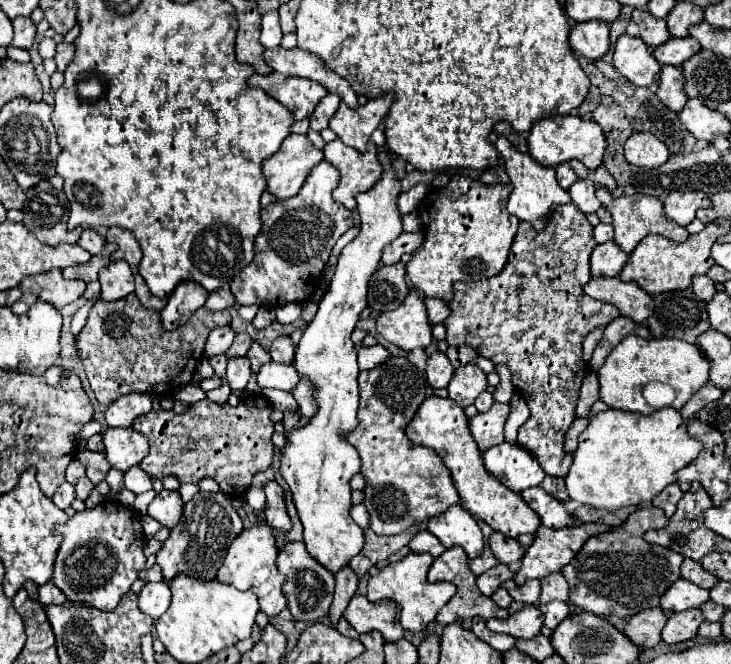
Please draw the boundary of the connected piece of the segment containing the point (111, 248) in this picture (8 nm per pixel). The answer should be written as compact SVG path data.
M106 243L106 247L102 249L100 255L92 257L88 263L84 265L72 265L72 267L66 267L62 273L66 279L80 279L84 283L90 283L90 281L98 281L98 273L100 269L104 269L106 265L110 265L110 255L116 251L116 245L112 243Z

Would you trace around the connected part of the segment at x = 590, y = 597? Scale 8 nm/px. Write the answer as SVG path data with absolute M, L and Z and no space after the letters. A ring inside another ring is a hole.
M638 509L614 531L594 535L576 553L576 557L562 569L570 585L570 601L588 613L608 617L632 617L648 607L658 607L666 589L680 579L680 565L684 561L672 549L650 545L644 541L646 529L662 529L668 525L668 517L662 509Z

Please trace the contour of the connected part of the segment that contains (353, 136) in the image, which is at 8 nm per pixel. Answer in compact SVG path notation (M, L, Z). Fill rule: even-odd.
M386 93L378 99L372 99L366 105L360 105L358 109L350 109L342 101L338 111L330 119L330 129L346 145L364 153L366 143L370 141L370 135L382 123L382 119L388 115L392 103L394 103L394 93Z

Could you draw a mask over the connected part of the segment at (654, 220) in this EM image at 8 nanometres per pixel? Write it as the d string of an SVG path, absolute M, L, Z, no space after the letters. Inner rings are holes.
M600 189L596 191L596 197L600 199L600 203L610 211L612 215L612 225L614 225L614 241L618 243L618 247L622 247L622 251L626 253L632 253L634 247L646 237L646 235L664 235L668 237L670 241L676 241L676 243L682 243L688 239L688 231L680 225L676 225L674 221L670 221L664 213L664 205L660 199L656 197L650 197L650 195L624 195L624 197L618 197L614 199L608 191Z

